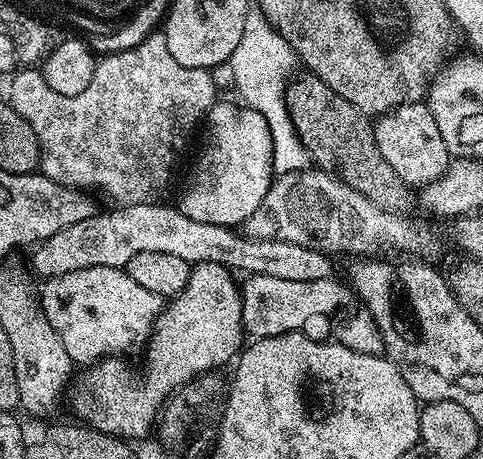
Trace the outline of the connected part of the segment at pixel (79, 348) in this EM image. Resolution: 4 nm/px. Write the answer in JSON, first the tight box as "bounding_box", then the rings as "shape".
{"bounding_box":[38,266,166,364],"shape":[[[115,266],[106,268],[78,268],[78,272],[66,272],[43,283],[38,297],[50,320],[50,328],[58,332],[58,340],[73,363],[91,364],[101,358],[120,356],[123,350],[147,343],[152,326],[166,305],[165,299],[154,292],[141,288],[130,280],[127,269]]]}

